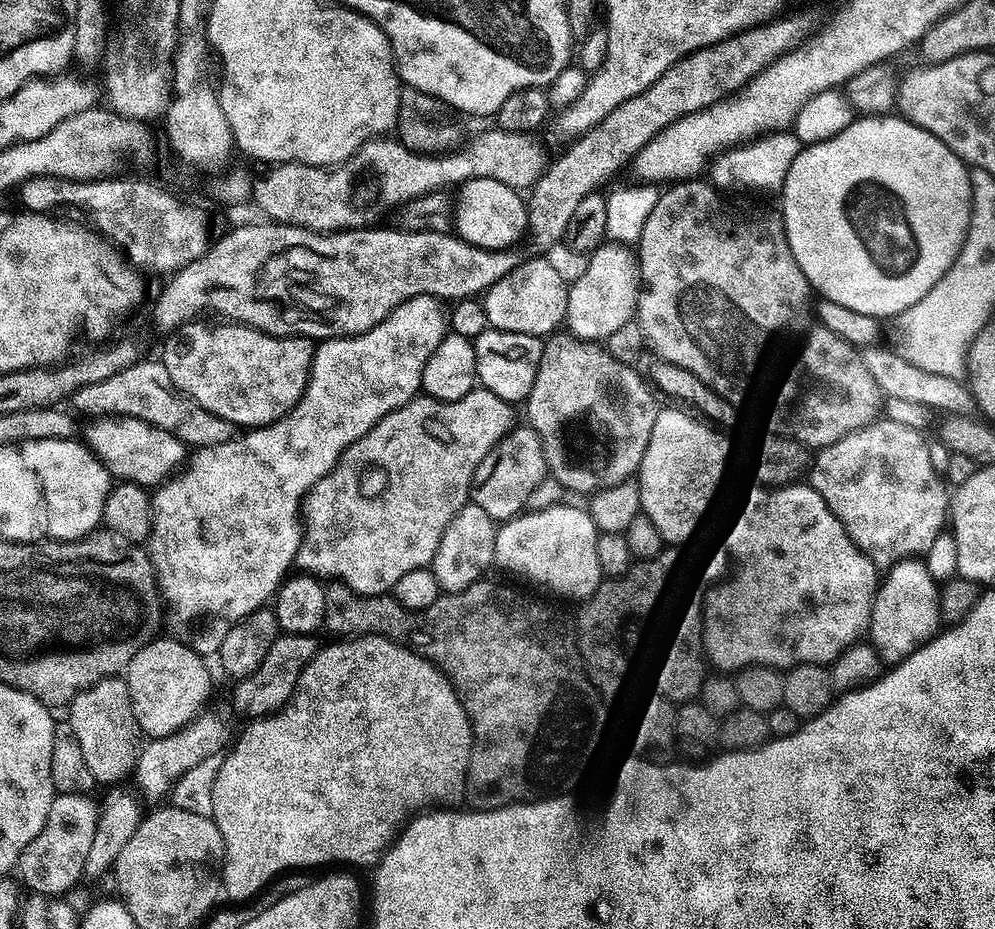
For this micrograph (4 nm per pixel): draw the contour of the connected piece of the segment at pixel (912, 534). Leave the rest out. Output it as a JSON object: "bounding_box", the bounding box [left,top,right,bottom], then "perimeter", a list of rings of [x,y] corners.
{"bounding_box":[810,418,950,562],"perimeter":[[[877,418],[864,428],[848,432],[842,439],[836,441],[835,444],[830,444],[827,448],[819,449],[810,464],[810,476],[812,472],[810,487],[825,500],[826,506],[838,517],[842,526],[845,527],[849,538],[853,540],[857,547],[863,549],[864,552],[875,554],[877,557],[885,556],[888,562],[916,558],[926,553],[934,540],[945,531],[944,519],[947,516],[949,519],[950,516],[950,508],[948,512],[948,496],[944,493],[944,488],[946,489],[945,481],[938,475],[937,465],[936,468],[932,465],[932,456],[928,453],[928,448],[924,445],[922,437],[924,436],[919,431],[899,425],[898,422],[885,418]]]}

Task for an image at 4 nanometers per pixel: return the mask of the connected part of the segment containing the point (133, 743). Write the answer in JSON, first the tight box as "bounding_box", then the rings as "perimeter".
{"bounding_box":[66,676,142,786],"perimeter":[[[108,676],[99,680],[94,686],[79,692],[67,705],[66,712],[66,723],[72,728],[74,738],[78,738],[78,746],[97,785],[116,786],[125,781],[122,779],[133,773],[142,747],[142,733],[138,718],[134,718],[127,679]]]}

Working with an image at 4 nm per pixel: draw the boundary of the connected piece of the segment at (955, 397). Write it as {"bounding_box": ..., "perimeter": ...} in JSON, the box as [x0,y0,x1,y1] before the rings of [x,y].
{"bounding_box":[859,345,975,415],"perimeter":[[[868,345],[859,353],[862,364],[875,384],[879,386],[881,393],[887,397],[899,398],[909,402],[922,403],[931,410],[942,410],[941,412],[951,415],[969,415],[975,407],[975,400],[971,391],[959,380],[937,373],[931,373],[918,366],[914,366],[889,347],[880,348],[877,345]]]}

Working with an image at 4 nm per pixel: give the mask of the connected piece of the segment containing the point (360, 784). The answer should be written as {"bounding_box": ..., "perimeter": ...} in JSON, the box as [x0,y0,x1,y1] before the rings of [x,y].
{"bounding_box":[212,636,472,902],"perimeter":[[[353,636],[340,638],[336,644],[325,643],[309,662],[292,696],[279,712],[262,716],[248,722],[244,733],[235,737],[230,751],[225,755],[221,769],[214,779],[212,821],[218,826],[224,843],[224,867],[222,869],[222,892],[232,902],[248,902],[269,883],[289,870],[312,870],[315,864],[369,864],[375,865],[380,857],[392,847],[405,824],[413,814],[433,806],[456,806],[465,799],[468,791],[468,763],[472,757],[472,724],[466,710],[436,665],[419,656],[411,648],[395,644],[384,636]]]}

